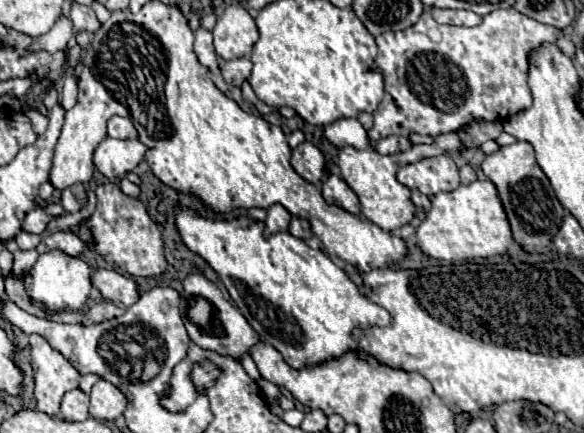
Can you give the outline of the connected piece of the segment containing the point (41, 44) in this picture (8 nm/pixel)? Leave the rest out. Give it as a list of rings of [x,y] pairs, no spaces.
[[[60,16],[60,20],[52,26],[50,32],[46,32],[44,36],[34,38],[32,42],[32,50],[48,50],[48,52],[56,52],[56,50],[66,50],[68,42],[72,38],[74,30],[72,30],[72,20],[66,16]]]

